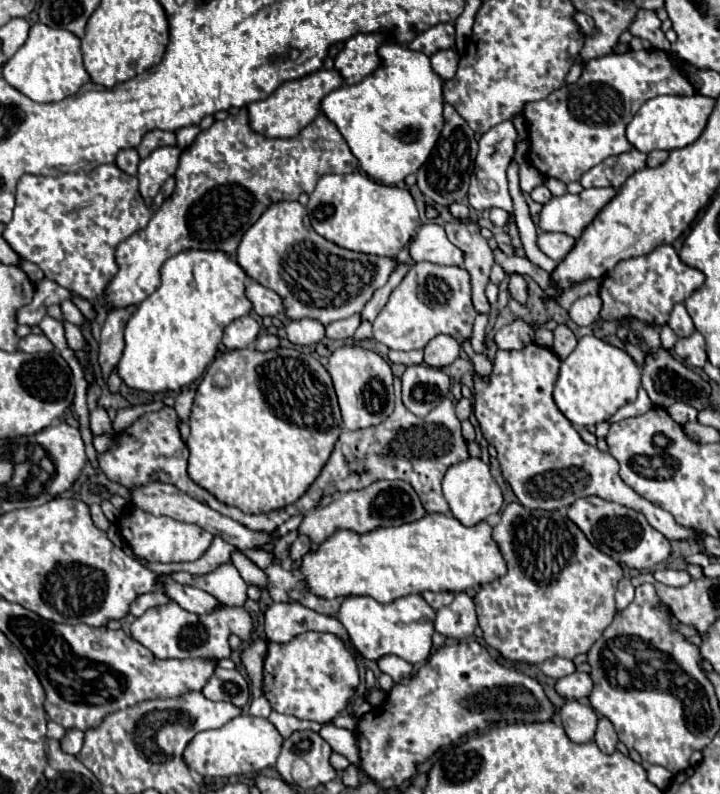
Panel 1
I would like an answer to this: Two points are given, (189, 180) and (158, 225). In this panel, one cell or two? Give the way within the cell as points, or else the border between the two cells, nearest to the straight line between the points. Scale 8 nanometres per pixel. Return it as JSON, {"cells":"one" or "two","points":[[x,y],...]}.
{"cells":"one","points":[[184,207]]}

